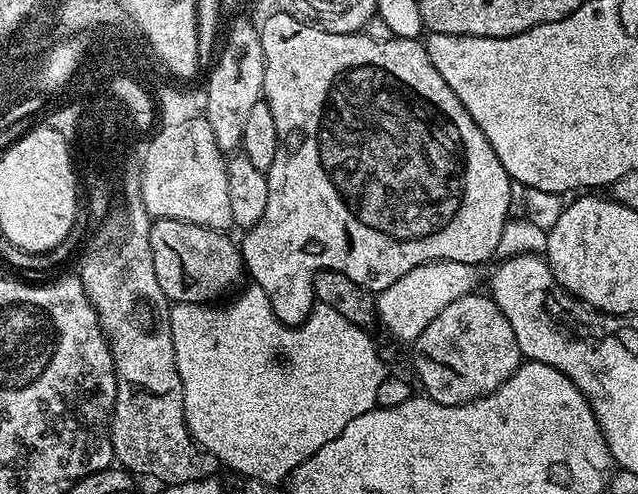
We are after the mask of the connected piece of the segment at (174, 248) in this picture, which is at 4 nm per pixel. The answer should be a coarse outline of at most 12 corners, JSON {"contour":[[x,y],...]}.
{"contour":[[154,219],[155,278],[173,304],[208,305],[243,280],[224,231]]}

